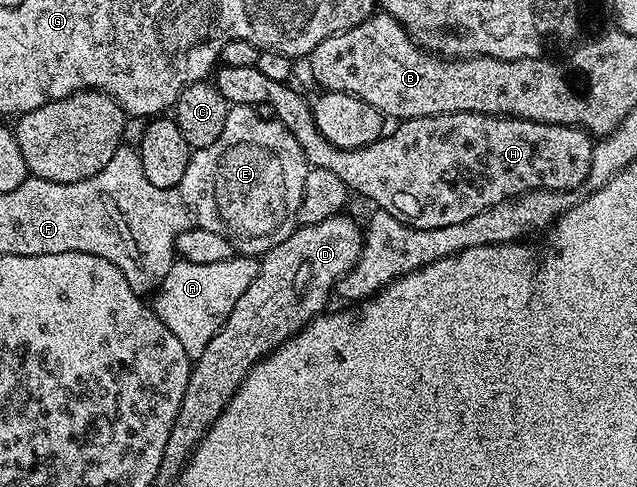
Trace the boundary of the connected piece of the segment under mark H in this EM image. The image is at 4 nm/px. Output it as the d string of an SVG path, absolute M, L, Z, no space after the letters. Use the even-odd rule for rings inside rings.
M256 66L218 67L215 83L231 106L271 103L276 119L299 142L310 166L331 170L331 174L343 178L350 193L366 196L380 211L413 228L455 226L455 222L467 222L467 218L535 188L552 192L580 189L593 161L595 140L582 128L487 116L484 112L416 116L400 121L394 132L386 131L367 146L336 148L319 134L310 101L305 101L296 87L271 82Z

